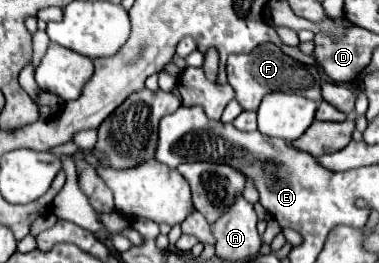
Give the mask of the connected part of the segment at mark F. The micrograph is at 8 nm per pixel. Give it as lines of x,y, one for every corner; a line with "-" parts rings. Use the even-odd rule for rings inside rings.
261,43
251,53
245,55
229,55
227,59
227,81
235,89
235,99
243,109
257,111
261,99
267,93
283,91
283,93
301,93
311,101
321,101
321,69
317,65
301,65
289,55
285,55
273,43

